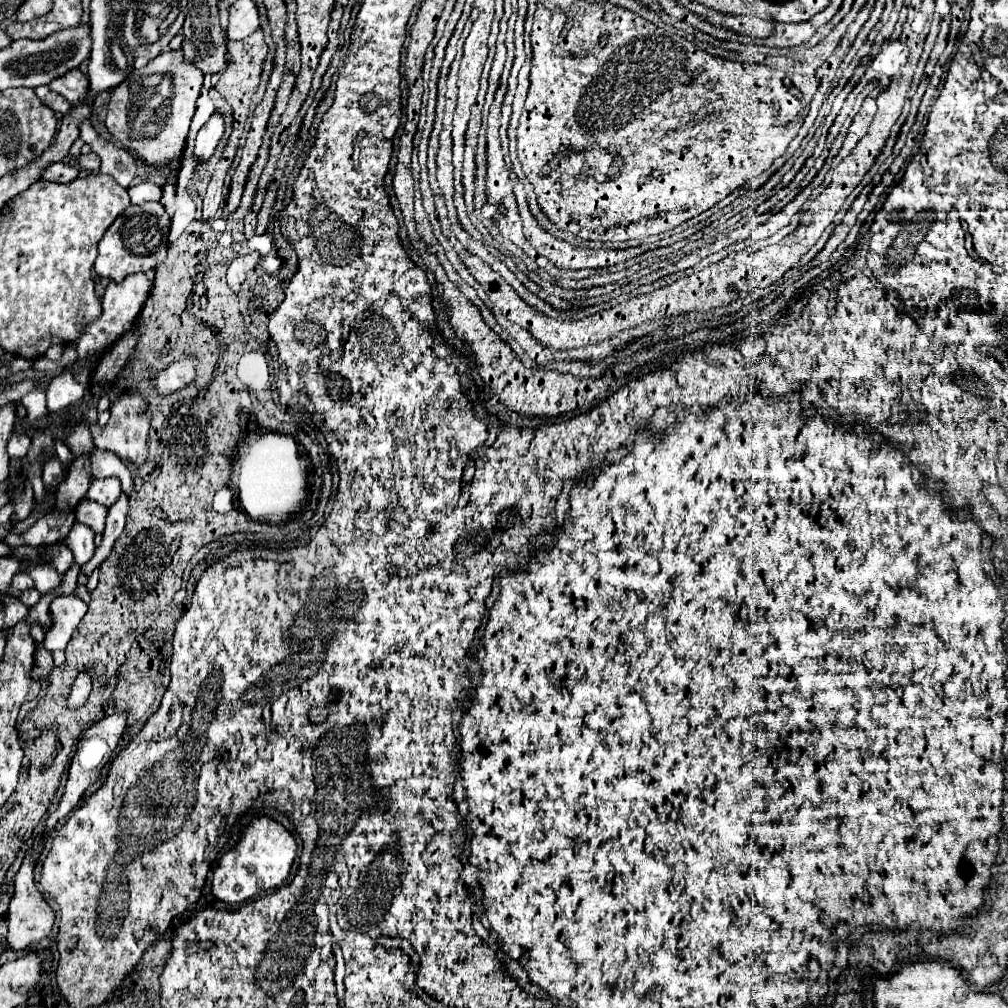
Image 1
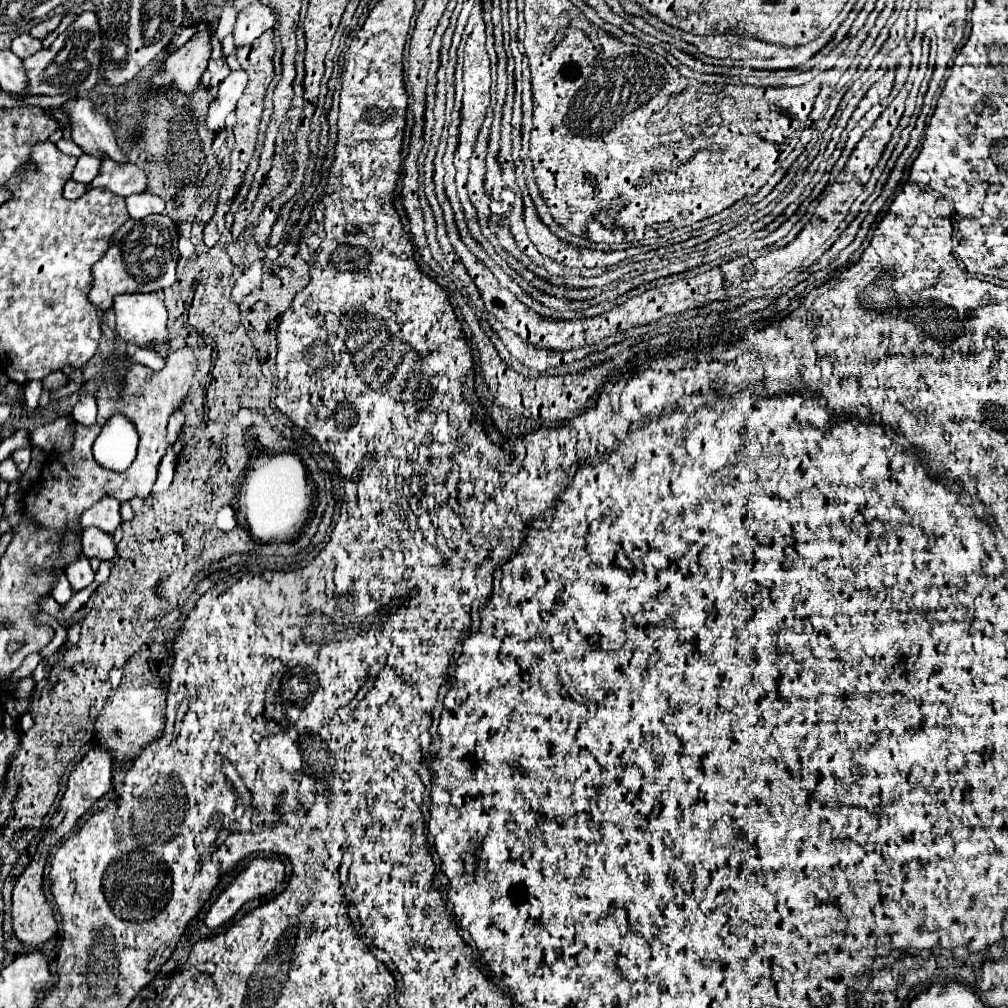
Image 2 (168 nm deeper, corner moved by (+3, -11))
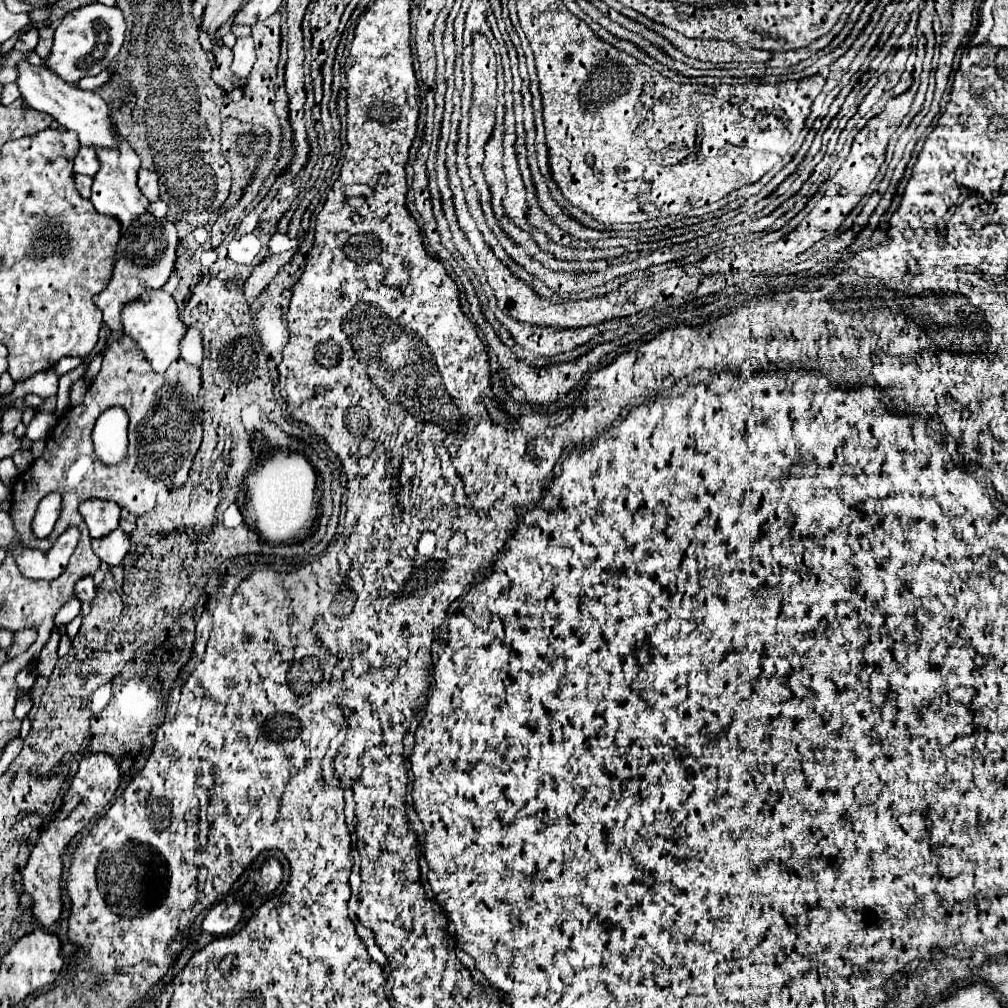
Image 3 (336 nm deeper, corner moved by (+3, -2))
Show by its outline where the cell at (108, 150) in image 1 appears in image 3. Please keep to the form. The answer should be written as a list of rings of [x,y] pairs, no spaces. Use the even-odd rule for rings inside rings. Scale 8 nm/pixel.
[[[139,169],[139,189],[149,201],[159,199],[159,185],[157,185],[157,175],[149,173],[147,169]]]

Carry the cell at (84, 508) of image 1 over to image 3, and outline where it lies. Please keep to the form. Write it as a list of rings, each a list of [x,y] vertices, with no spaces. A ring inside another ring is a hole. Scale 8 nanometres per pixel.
[[[115,529],[113,533],[109,533],[109,537],[93,539],[95,555],[111,567],[121,565],[121,561],[127,555],[129,547],[131,547],[131,535],[125,533],[123,529]]]

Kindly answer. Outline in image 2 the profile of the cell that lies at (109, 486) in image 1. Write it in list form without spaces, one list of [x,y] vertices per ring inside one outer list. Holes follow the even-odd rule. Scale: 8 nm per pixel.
[[[101,498],[91,508],[87,508],[80,517],[80,525],[83,529],[87,526],[97,526],[105,532],[113,532],[121,522],[119,514],[119,502],[115,498]]]

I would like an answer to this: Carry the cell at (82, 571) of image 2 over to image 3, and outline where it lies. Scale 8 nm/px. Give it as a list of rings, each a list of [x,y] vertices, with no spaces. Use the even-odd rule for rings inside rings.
[[[83,577],[77,585],[75,585],[75,595],[81,603],[91,603],[95,599],[95,583],[93,577]]]

